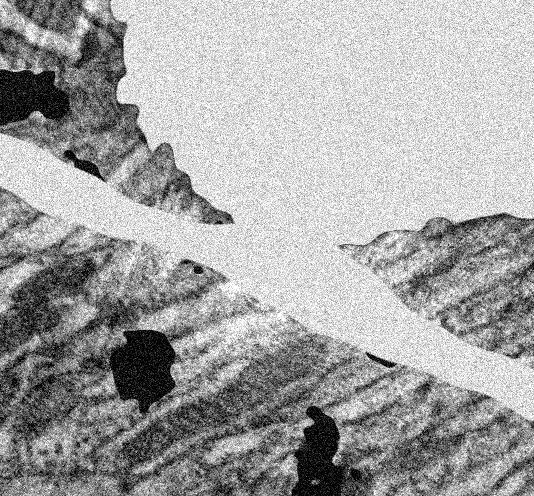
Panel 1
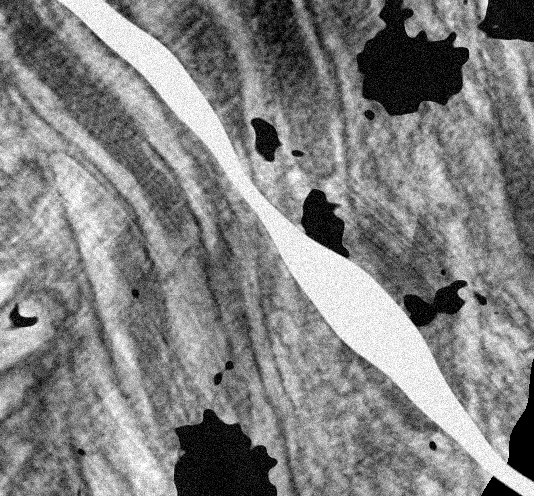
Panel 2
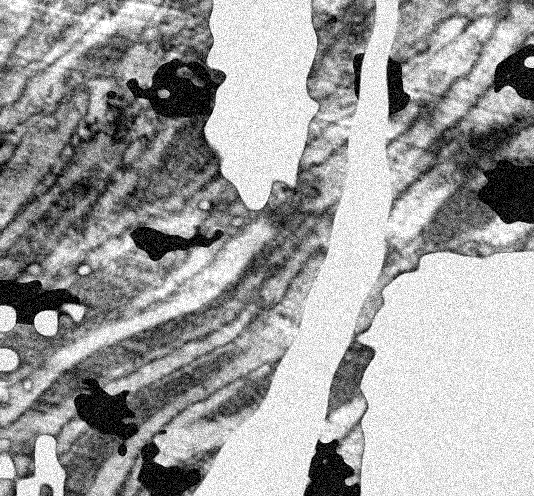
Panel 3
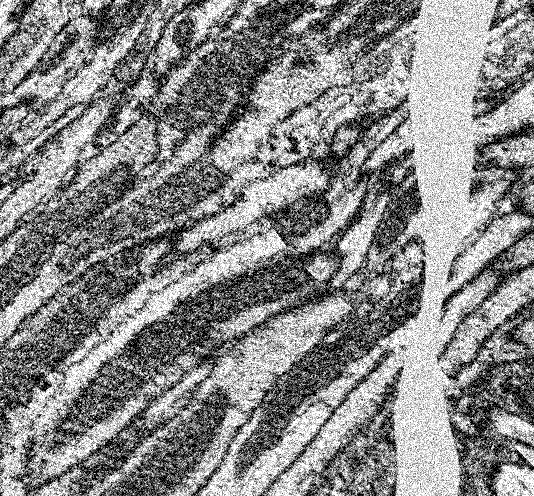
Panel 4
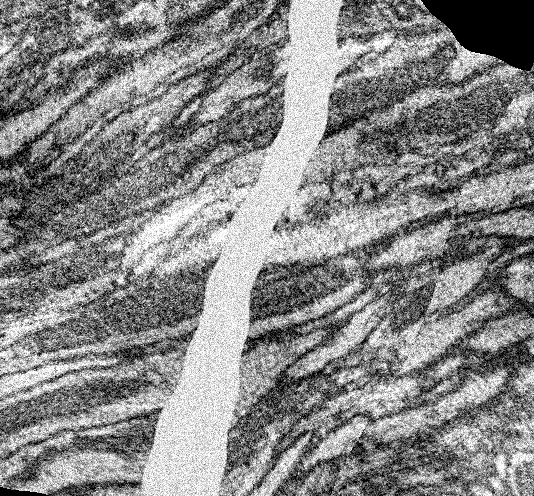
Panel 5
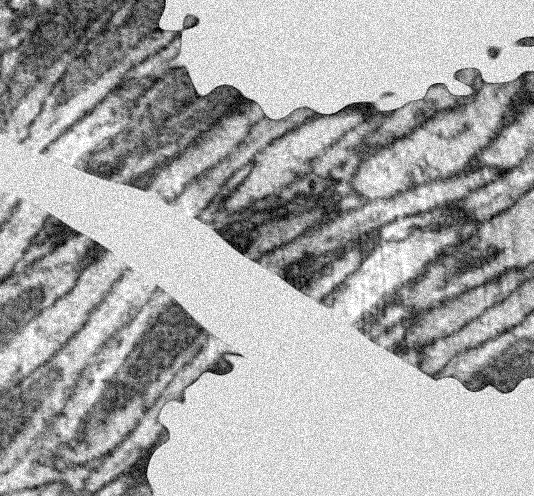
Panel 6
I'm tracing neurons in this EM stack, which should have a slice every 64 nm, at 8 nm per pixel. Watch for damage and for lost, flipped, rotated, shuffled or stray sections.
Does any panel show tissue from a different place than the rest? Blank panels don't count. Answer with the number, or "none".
none

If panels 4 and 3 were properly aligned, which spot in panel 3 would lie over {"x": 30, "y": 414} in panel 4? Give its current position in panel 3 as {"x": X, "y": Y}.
{"x": 13, "y": 388}

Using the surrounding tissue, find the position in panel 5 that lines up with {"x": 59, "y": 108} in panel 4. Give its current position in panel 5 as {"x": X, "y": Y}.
{"x": 97, "y": 50}

